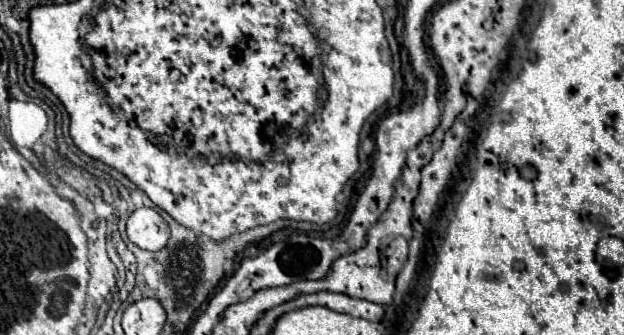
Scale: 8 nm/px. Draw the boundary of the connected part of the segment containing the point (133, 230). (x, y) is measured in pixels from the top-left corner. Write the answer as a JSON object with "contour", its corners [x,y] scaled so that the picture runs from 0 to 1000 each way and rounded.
{"contour":[[[226,618],[204,660],[204,707],[223,743],[258,749],[271,719],[271,672],[248,624]]]}

